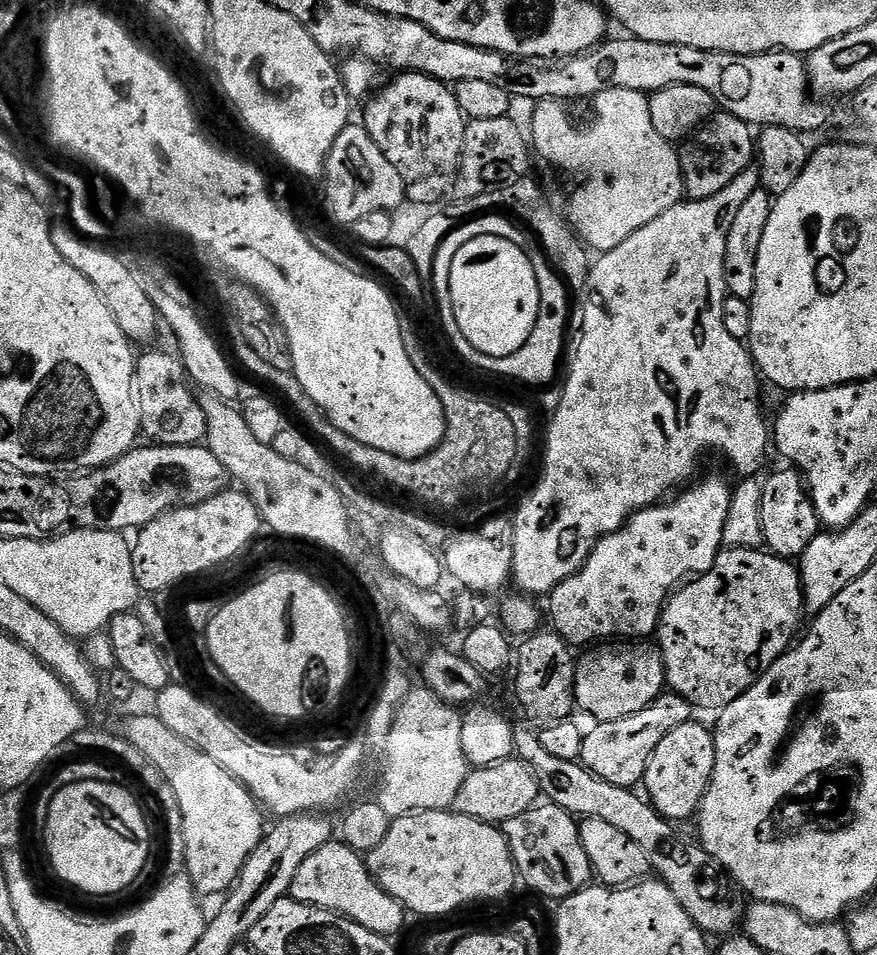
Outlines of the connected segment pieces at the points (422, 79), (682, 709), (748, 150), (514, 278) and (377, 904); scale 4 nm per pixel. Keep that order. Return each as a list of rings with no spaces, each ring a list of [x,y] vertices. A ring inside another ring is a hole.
[[[407,70],[401,71],[397,76],[400,77],[390,81],[384,89],[381,87],[363,105],[365,108],[362,127],[368,131],[370,138],[374,138],[378,150],[386,154],[390,166],[394,166],[394,170],[402,174],[405,197],[416,204],[432,204],[447,194],[448,187],[450,189],[453,187],[460,167],[466,117],[464,111],[458,106],[455,91],[449,85],[443,84],[441,80],[436,80],[433,76],[424,76],[421,72]]]
[[[665,691],[653,704],[634,714],[626,714],[626,718],[593,723],[593,728],[589,727],[585,731],[579,763],[598,778],[614,782],[614,786],[635,789],[643,781],[650,754],[654,754],[654,746],[658,746],[658,742],[662,742],[662,738],[666,738],[666,734],[670,734],[670,730],[679,724],[689,723],[693,719],[692,715],[694,709],[691,702],[677,692]]]
[[[717,110],[683,147],[679,149],[680,169],[687,199],[710,198],[710,194],[718,194],[718,190],[730,186],[730,182],[734,182],[734,178],[738,178],[742,170],[746,170],[753,163],[754,128],[734,114]]]
[[[497,236],[474,238],[466,242],[466,246],[458,250],[458,254],[454,254],[454,262],[450,266],[448,279],[448,297],[452,299],[458,330],[462,330],[466,342],[470,342],[474,350],[482,350],[482,354],[490,354],[494,358],[506,358],[522,350],[538,318],[540,295],[538,294],[538,278],[534,278],[534,266],[530,266],[527,251],[506,238]]]
[[[342,842],[324,844],[302,866],[298,866],[298,874],[294,874],[294,882],[290,893],[291,899],[303,904],[313,904],[319,908],[331,908],[348,916],[354,922],[366,926],[366,930],[374,930],[379,936],[395,937],[395,932],[404,924],[406,909],[397,902],[368,871],[365,857],[353,848],[347,848]]]

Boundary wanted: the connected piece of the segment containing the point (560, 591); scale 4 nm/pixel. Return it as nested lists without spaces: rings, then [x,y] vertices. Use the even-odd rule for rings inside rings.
[[[708,476],[705,480],[699,480],[672,498],[677,500],[669,499],[635,512],[616,532],[603,536],[580,567],[580,571],[561,581],[552,591],[551,627],[568,645],[592,646],[613,638],[651,637],[660,626],[660,613],[664,611],[669,596],[689,578],[698,577],[712,569],[724,544],[726,514],[730,512],[734,488],[720,476]]]

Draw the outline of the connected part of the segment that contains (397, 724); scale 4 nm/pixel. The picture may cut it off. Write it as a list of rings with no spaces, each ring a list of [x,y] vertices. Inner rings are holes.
[[[413,687],[396,709],[394,726],[387,740],[383,741],[382,748],[384,777],[380,780],[378,803],[388,816],[410,816],[413,812],[438,812],[453,807],[456,794],[470,771],[466,754],[462,754],[462,716],[453,705],[435,696],[428,688]]]

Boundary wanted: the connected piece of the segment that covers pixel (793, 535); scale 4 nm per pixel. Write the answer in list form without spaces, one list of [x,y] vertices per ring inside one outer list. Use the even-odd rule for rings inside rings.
[[[784,466],[781,472],[763,481],[762,490],[762,530],[764,548],[774,556],[799,558],[810,546],[810,542],[822,530],[818,514],[808,497],[808,486],[804,477],[791,466]]]

